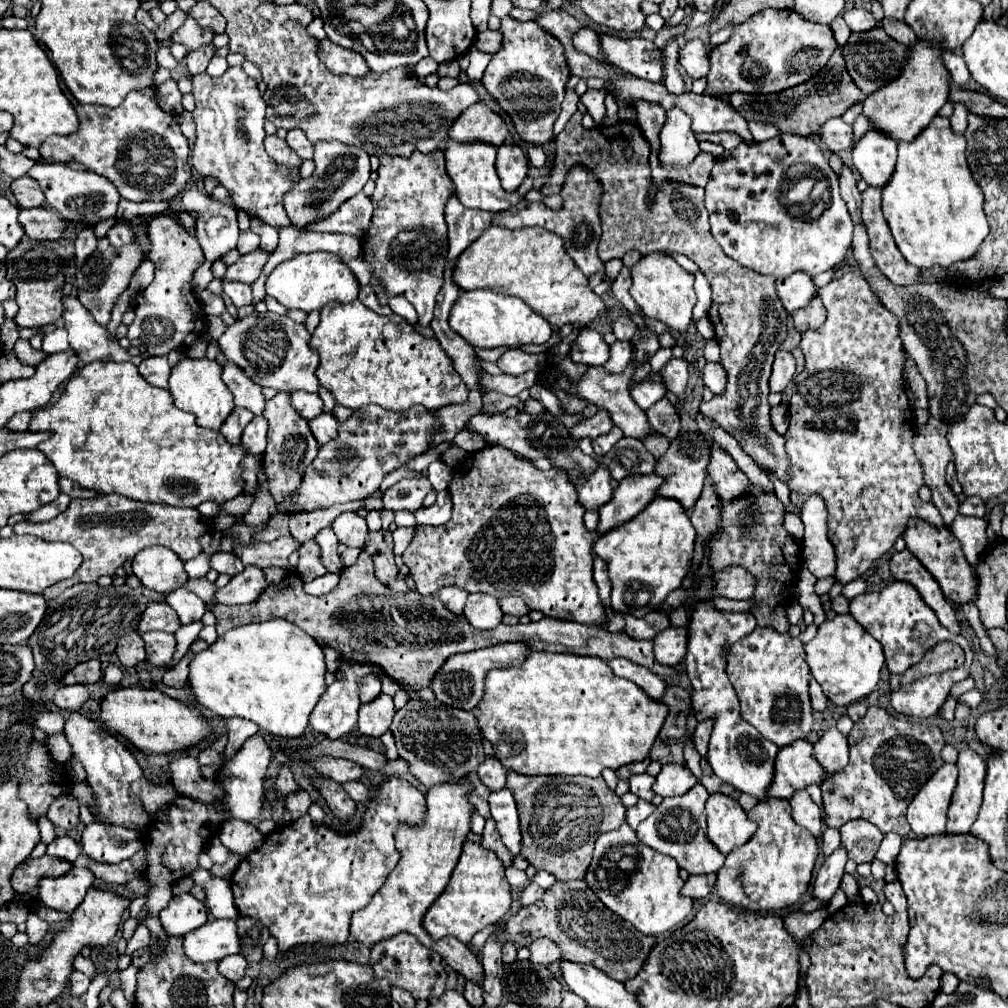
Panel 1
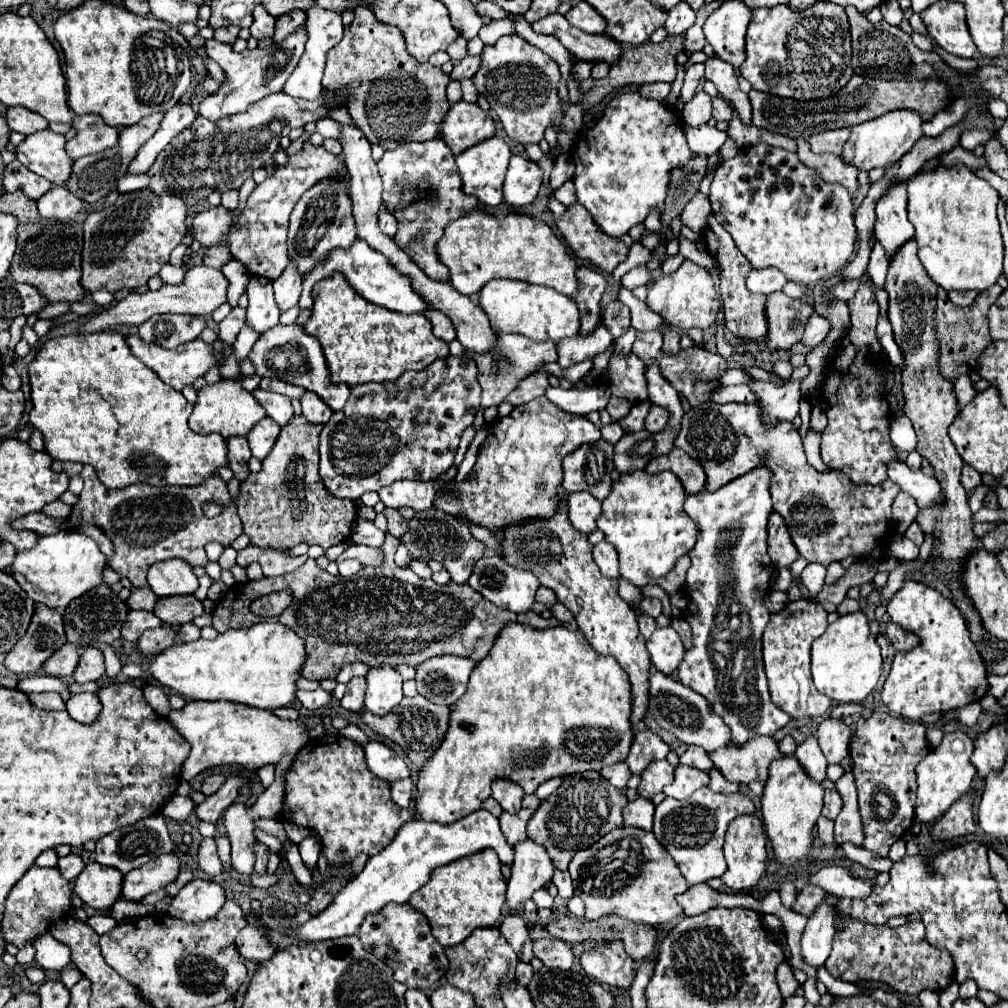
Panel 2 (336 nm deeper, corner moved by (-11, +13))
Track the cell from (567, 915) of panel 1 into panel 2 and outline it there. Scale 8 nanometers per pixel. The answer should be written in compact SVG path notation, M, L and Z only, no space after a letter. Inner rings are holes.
M606 915L598 921L588 921L584 925L578 925L574 929L560 929L556 925L546 925L548 935L558 937L566 941L568 945L576 943L610 943L610 941L622 941L626 953L634 961L648 959L654 951L658 931L650 925L632 923L626 919L620 919L618 915Z

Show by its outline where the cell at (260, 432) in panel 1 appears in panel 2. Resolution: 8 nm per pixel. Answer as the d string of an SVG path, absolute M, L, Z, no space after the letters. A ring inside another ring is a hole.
M268 417L260 419L248 433L248 443L250 443L252 455L256 459L264 459L270 453L270 449L274 447L278 433L280 433L280 425L276 421L272 421Z

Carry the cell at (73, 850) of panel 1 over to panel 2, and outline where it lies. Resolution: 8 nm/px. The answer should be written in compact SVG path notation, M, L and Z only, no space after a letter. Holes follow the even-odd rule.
M70 853L70 855L66 855L66 857L62 857L62 859L58 861L58 867L60 867L64 879L74 881L74 879L80 875L80 871L84 869L84 861L82 861L80 855Z

